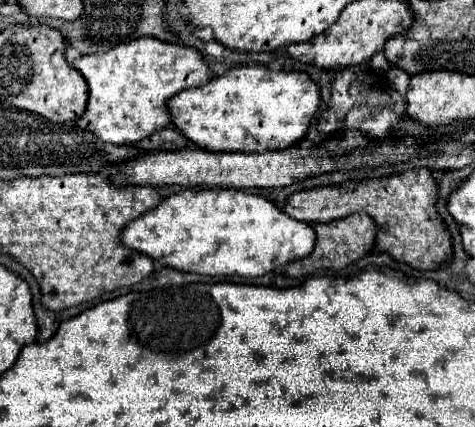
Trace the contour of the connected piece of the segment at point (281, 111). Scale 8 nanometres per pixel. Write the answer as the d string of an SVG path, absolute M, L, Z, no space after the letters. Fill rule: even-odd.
M265 65L233 67L207 85L177 93L169 103L171 117L185 137L213 153L265 153L305 139L319 111L321 89L301 71L271 71Z

